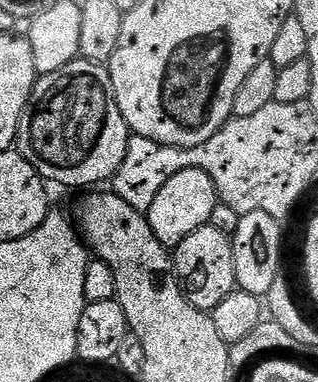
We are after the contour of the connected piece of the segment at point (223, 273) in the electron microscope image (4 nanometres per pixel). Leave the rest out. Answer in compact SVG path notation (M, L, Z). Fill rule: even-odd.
M211 224L199 227L199 231L191 231L191 235L183 239L183 243L175 246L172 259L185 298L196 309L211 311L219 307L219 303L223 303L223 299L227 299L227 295L231 295L237 289L233 238Z

